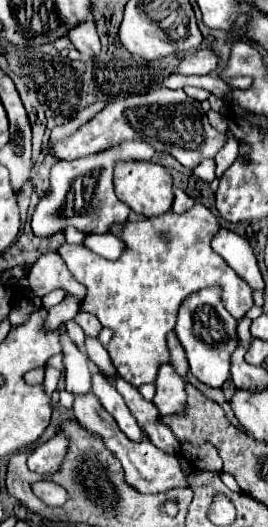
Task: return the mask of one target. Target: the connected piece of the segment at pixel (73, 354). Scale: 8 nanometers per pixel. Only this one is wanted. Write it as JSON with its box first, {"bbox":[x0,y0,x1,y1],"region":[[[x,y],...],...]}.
{"bbox":[62,325,92,395],"region":[[[62,325],[62,353],[64,353],[64,375],[66,375],[66,391],[72,395],[82,395],[92,391],[90,383],[90,369],[88,369],[88,357],[84,351],[80,351],[66,335],[66,329]]]}

